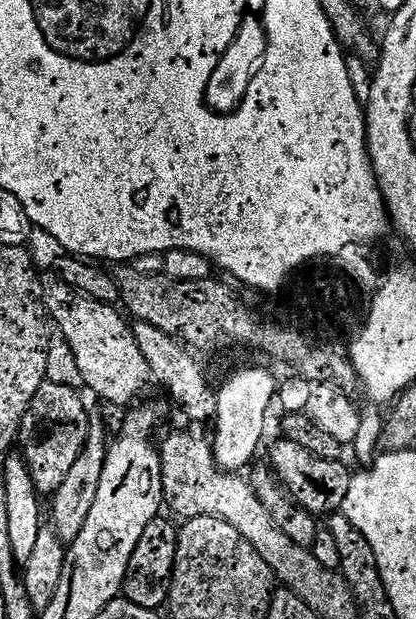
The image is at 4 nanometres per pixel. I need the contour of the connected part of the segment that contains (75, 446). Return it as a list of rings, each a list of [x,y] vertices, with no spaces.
[[[44,380],[41,388],[37,388],[19,425],[17,442],[20,447],[23,445],[21,457],[27,463],[27,470],[40,495],[53,495],[65,480],[74,461],[83,452],[89,423],[87,424],[87,410],[79,397],[74,390]]]

